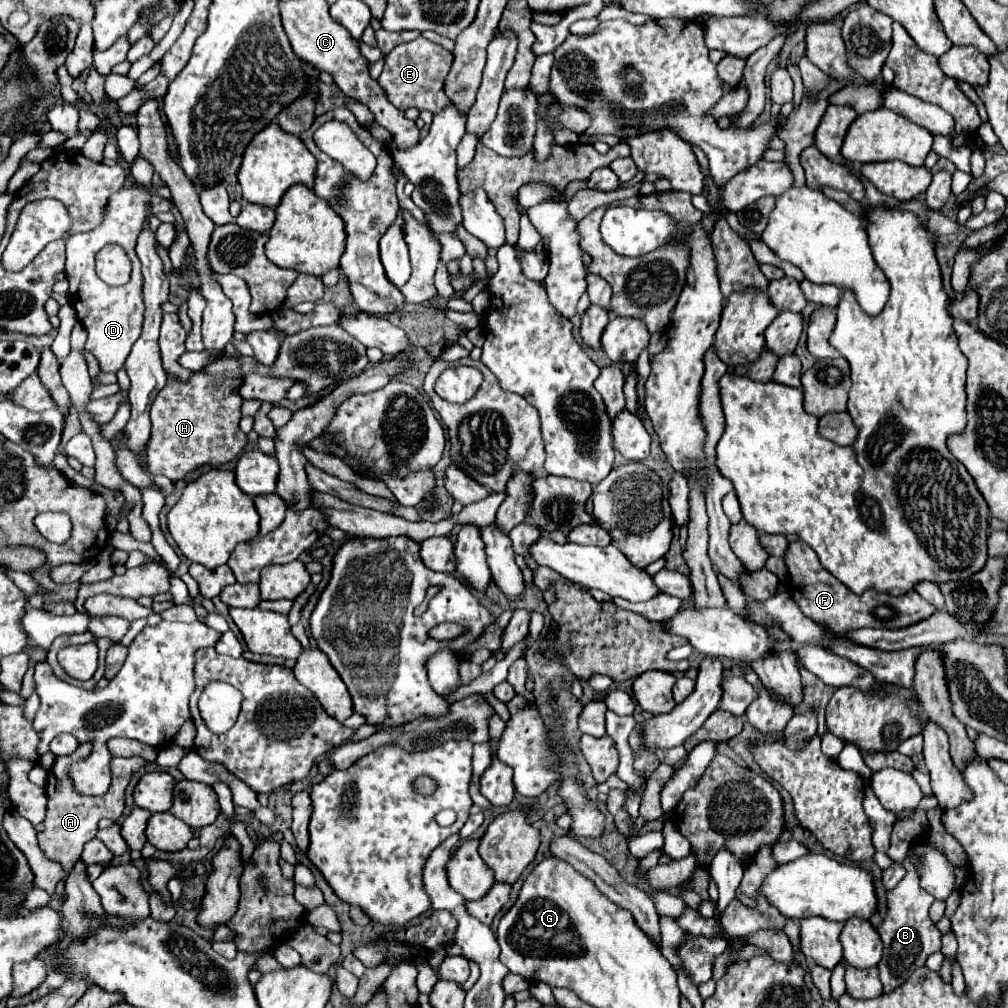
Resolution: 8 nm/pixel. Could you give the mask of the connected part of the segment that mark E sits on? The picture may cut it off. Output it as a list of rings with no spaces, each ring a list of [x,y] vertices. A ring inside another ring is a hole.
[[[418,37],[410,43],[398,45],[396,49],[392,49],[392,53],[386,55],[384,71],[378,83],[382,85],[388,101],[400,111],[416,107],[420,111],[440,113],[440,109],[444,109],[444,105],[450,103],[450,99],[444,93],[444,79],[450,71],[450,65],[452,65],[450,51],[436,43],[426,41],[424,37]]]

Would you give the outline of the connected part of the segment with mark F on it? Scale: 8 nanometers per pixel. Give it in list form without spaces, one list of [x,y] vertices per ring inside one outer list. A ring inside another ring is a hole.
[[[790,543],[788,553],[784,555],[788,573],[790,573],[790,589],[792,597],[802,609],[806,617],[810,617],[816,623],[826,625],[830,631],[836,633],[846,633],[850,629],[858,627],[872,627],[872,629],[904,629],[908,625],[916,625],[924,619],[928,619],[936,609],[924,601],[918,593],[908,593],[904,597],[892,597],[886,593],[876,593],[876,591],[866,591],[862,595],[852,593],[848,587],[844,587],[832,573],[828,573],[816,553],[802,543]]]

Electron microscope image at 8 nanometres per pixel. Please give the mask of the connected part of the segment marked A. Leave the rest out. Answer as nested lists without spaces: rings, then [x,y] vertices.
[[[80,743],[76,747],[76,751],[72,755],[60,755],[56,757],[54,767],[48,771],[48,779],[46,779],[46,795],[48,795],[48,809],[46,809],[46,817],[44,817],[44,831],[38,833],[38,845],[42,849],[42,853],[60,863],[64,873],[72,873],[72,865],[76,865],[76,861],[80,861],[80,853],[84,843],[88,843],[96,831],[98,831],[98,821],[102,817],[108,817],[112,821],[116,821],[122,811],[124,811],[124,789],[132,777],[134,771],[138,771],[140,767],[146,765],[146,761],[142,757],[126,757],[126,759],[112,759],[110,769],[112,769],[112,785],[108,789],[106,795],[102,797],[80,797],[74,793],[72,783],[68,779],[68,767],[72,761],[86,757],[91,752],[92,745],[90,743]]]

